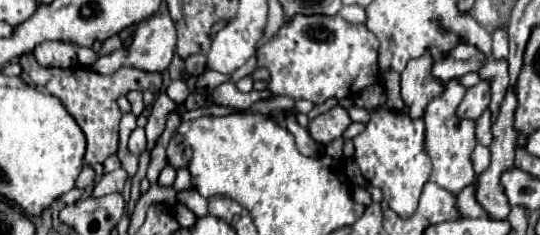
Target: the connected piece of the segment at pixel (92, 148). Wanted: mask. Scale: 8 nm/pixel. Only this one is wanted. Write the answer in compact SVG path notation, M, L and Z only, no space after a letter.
M31 53L21 57L21 79L43 91L49 95L55 95L57 99L63 101L63 105L67 107L67 111L75 117L77 125L81 127L81 131L87 137L87 153L85 153L85 163L87 165L95 165L95 163L103 163L109 155L117 153L117 145L119 145L119 121L123 117L123 113L119 111L117 99L121 95L127 95L129 91L145 91L149 89L151 93L159 93L161 91L161 73L147 73L141 69L131 69L131 67L121 67L115 75L99 75L93 69L83 69L83 67L73 67L73 69L49 69L49 67L41 67L35 57Z

